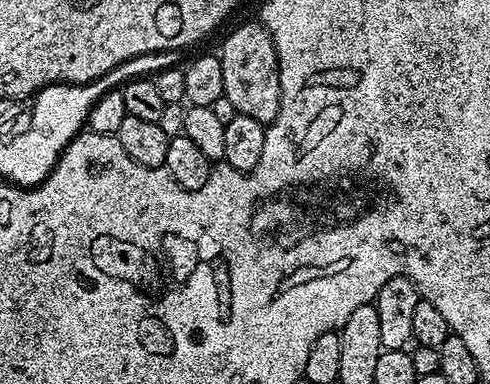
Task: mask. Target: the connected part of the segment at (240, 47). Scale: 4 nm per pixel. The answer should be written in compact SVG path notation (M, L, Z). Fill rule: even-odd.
M255 22L237 27L223 42L223 51L218 55L225 72L223 96L229 100L229 104L233 104L236 115L244 114L253 120L270 124L281 108L279 56L267 27Z

